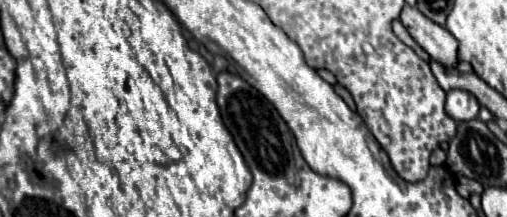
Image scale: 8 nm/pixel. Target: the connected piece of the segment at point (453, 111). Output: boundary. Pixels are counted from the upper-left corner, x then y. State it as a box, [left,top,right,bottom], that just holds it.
[445,90,479,120]

